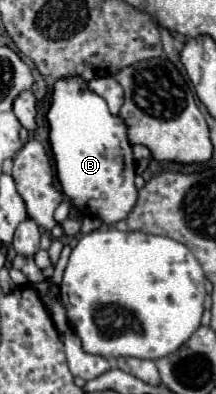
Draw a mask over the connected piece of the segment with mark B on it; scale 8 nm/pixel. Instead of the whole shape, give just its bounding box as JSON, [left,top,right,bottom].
[47,76,137,224]

